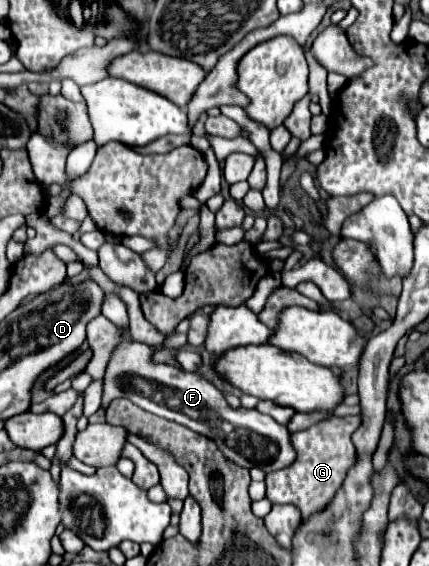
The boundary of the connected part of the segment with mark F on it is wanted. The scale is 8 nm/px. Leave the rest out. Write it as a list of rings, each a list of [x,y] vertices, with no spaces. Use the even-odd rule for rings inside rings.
[[[105,292],[101,314],[107,316],[117,328],[121,328],[119,344],[113,348],[107,370],[103,374],[103,408],[107,408],[109,402],[115,398],[127,398],[145,412],[173,420],[177,424],[185,424],[187,428],[209,436],[217,442],[227,458],[245,468],[259,466],[261,470],[279,470],[293,464],[295,450],[289,442],[289,430],[283,424],[275,422],[267,414],[261,414],[255,408],[249,410],[243,406],[229,406],[225,396],[199,374],[189,374],[175,366],[153,362],[156,349],[151,344],[137,342],[129,336],[127,304],[117,294]]]

